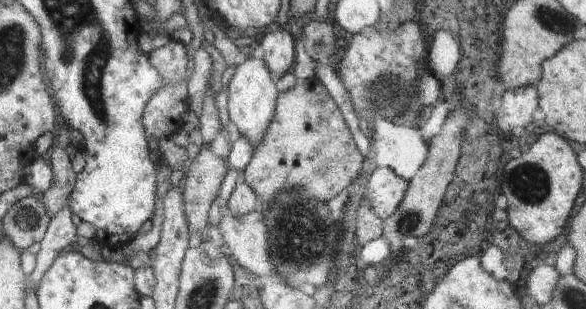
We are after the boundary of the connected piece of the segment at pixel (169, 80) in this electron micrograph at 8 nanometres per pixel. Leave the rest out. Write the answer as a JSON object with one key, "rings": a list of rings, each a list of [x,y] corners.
{"rings":[[[172,40],[169,44],[156,49],[151,48],[148,53],[151,64],[164,78],[164,85],[157,92],[154,92],[147,101],[142,114],[142,125],[147,140],[153,138],[153,140],[159,141],[161,136],[171,136],[181,128],[181,116],[189,110],[187,103],[187,62],[189,62],[190,57],[186,52],[186,45],[180,40]]]}

